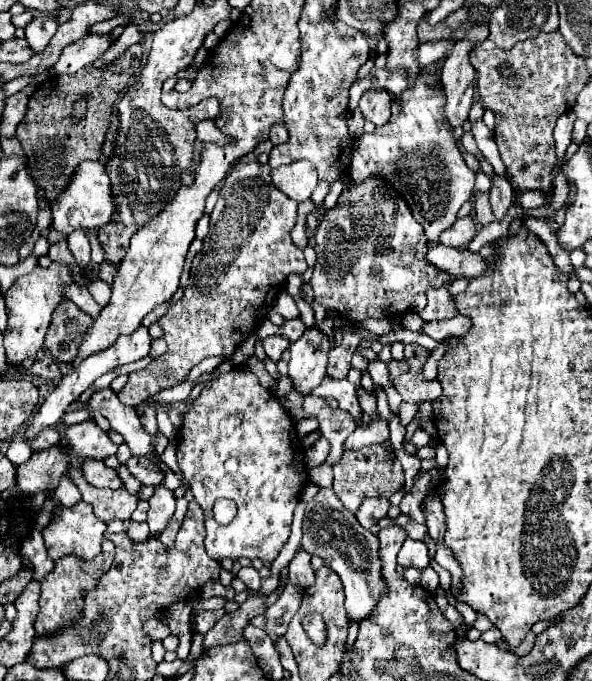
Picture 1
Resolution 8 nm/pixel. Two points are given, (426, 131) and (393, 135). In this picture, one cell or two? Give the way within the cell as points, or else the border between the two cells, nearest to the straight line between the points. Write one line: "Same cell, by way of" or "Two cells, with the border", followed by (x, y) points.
Same cell, by way of (410, 141)

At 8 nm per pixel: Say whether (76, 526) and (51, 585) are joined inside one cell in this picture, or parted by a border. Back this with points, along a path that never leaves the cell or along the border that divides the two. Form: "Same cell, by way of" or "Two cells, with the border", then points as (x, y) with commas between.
Two cells, with the border (54, 562), (57, 559), (63, 558), (65, 555), (70, 554), (76, 556), (76, 558), (79, 559), (94, 559), (102, 551), (102, 540), (104, 538)

